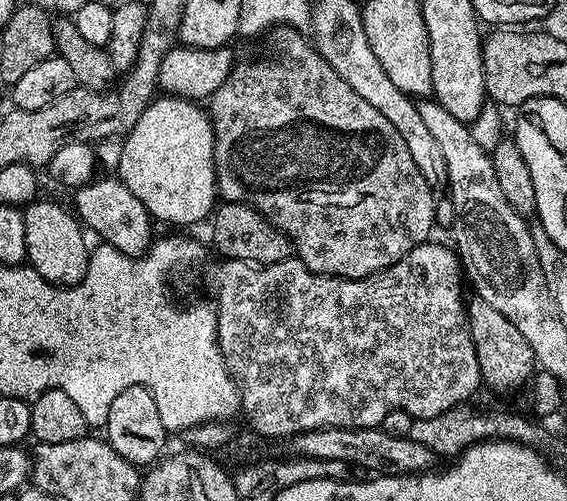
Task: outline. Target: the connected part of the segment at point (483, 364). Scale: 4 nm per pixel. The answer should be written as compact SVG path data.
M472 297L467 300L466 316L483 386L493 387L496 391L512 391L520 386L523 388L533 378L534 368L537 366L535 355L525 338L514 329L514 325L506 317L480 298Z

